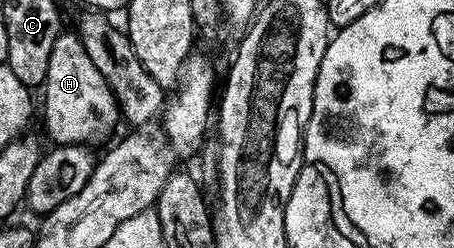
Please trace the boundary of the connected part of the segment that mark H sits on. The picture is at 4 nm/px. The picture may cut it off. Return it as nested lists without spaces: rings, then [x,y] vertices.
[[[61,31],[59,38],[54,42],[54,50],[50,50],[50,62],[42,85],[43,92],[44,128],[48,131],[53,145],[87,144],[96,146],[99,140],[106,139],[115,130],[116,123],[121,123],[122,115],[119,105],[116,104],[116,98],[110,90],[106,78],[102,78],[102,74],[98,74],[98,66],[94,66],[94,62],[90,62],[90,54],[86,54],[75,31]]]

